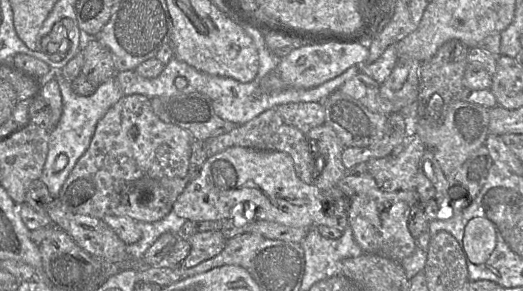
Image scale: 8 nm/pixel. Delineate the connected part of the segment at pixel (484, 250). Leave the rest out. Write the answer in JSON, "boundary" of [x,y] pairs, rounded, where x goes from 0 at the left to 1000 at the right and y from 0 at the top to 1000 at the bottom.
{"boundary":[[[906,746],[889,777],[883,852],[893,897],[925,904],[943,866],[950,828],[946,773],[929,746]]]}

